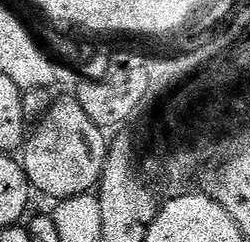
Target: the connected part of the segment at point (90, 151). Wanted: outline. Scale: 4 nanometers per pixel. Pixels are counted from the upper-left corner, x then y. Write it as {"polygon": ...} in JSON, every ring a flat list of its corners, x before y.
{"polygon":[[68,96,59,102,53,103,45,118,42,120,35,136,28,139,23,150,24,174,27,175,27,181,32,189,53,199,65,200,64,202,74,201,77,196,81,196,89,191,91,193,98,187,102,181,104,164,107,161,107,152,109,144,105,142,104,131,89,118,84,112,78,99]]}

